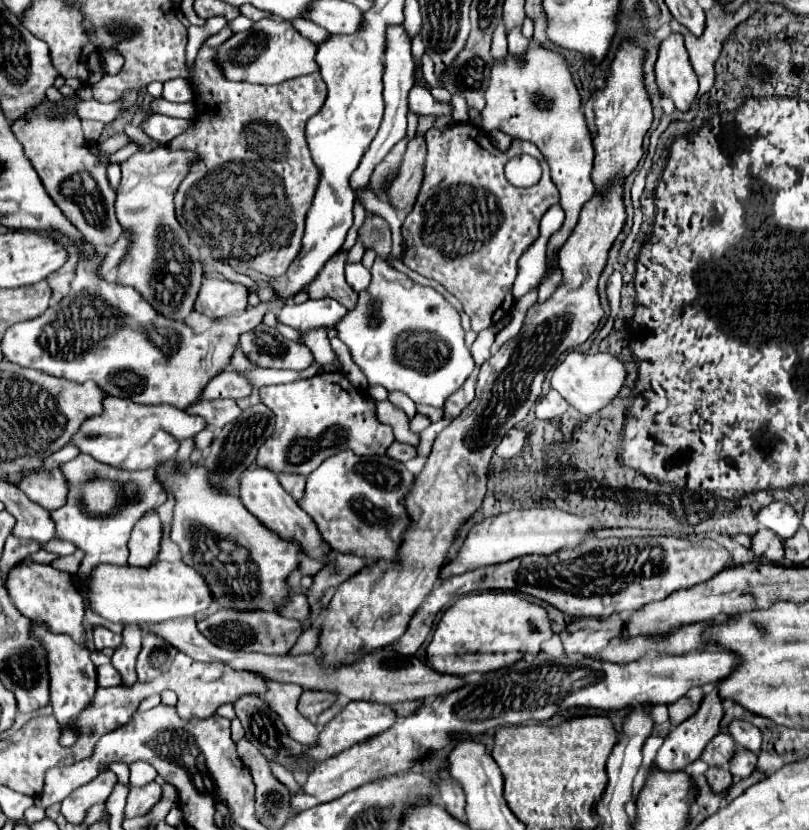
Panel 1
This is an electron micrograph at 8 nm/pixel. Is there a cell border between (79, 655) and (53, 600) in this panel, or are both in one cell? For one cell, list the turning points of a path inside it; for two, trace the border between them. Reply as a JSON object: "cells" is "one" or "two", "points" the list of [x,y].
{"cells":"two","points":[[30,621],[46,624],[50,628],[51,632],[68,634],[75,642],[78,642],[79,644],[84,644]]}

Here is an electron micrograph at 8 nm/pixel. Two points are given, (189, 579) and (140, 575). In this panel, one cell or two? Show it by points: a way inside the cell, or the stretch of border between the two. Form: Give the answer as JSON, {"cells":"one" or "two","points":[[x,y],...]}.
{"cells":"one","points":[[165,581]]}

